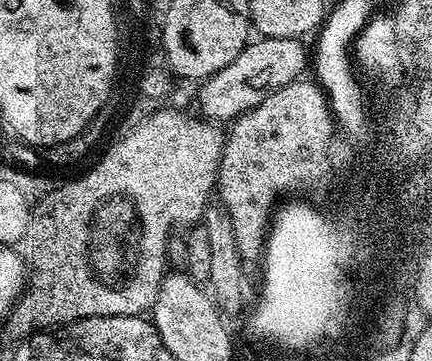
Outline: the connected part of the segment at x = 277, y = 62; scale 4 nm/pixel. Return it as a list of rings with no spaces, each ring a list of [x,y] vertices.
[[[271,38],[252,40],[221,71],[217,71],[202,82],[199,94],[203,96],[197,109],[204,118],[215,123],[230,123],[241,113],[256,109],[274,89],[285,87],[290,81],[304,76],[303,68],[308,68],[309,53],[303,50],[303,41],[296,38]]]

